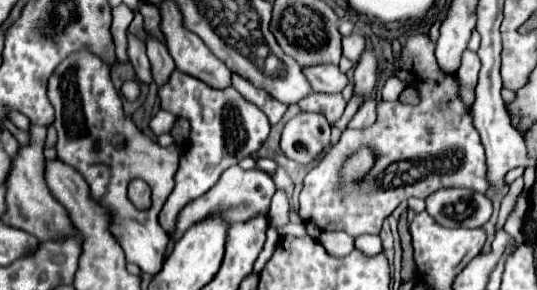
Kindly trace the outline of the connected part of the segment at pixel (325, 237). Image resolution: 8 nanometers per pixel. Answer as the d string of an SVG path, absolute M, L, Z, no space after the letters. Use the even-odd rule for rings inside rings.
M321 232L319 242L333 256L347 256L355 250L355 238L347 232Z

